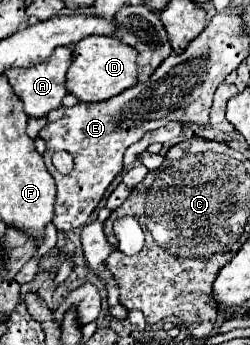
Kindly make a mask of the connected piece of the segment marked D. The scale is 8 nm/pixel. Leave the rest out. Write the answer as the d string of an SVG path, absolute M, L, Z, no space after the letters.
M79 42L73 48L73 64L67 72L67 90L81 102L101 102L137 84L137 56L125 42Z

